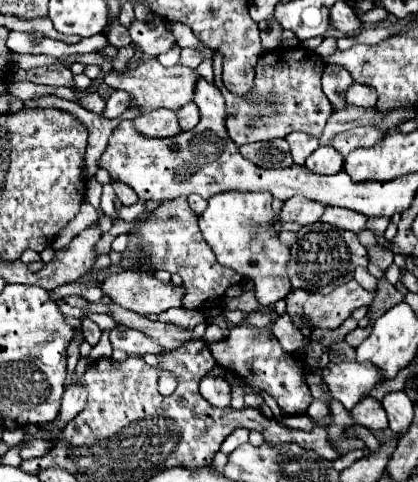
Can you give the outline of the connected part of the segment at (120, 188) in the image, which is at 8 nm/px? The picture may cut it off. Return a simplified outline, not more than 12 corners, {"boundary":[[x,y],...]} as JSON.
{"boundary":[[112,181],[118,199],[124,205],[136,203],[138,195],[126,185]]}

